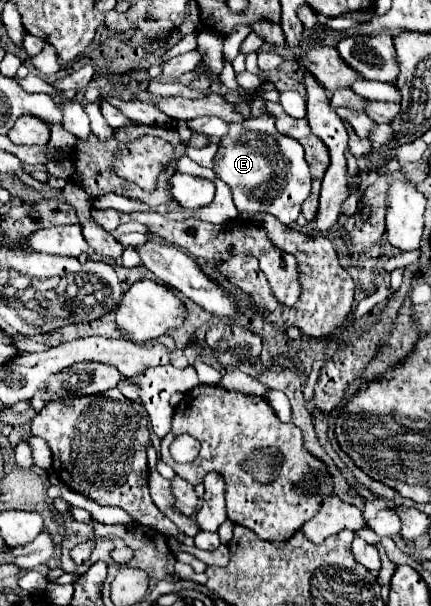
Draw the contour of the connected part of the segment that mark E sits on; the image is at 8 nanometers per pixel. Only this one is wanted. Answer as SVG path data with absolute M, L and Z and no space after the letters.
M271 114L249 118L245 124L229 124L229 134L221 138L219 158L215 158L215 174L233 190L239 210L271 212L283 224L293 224L301 212L301 204L311 194L311 172L303 156L303 146L275 128Z

